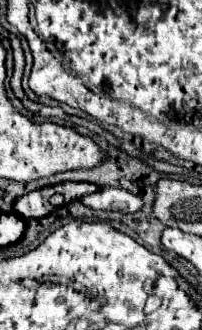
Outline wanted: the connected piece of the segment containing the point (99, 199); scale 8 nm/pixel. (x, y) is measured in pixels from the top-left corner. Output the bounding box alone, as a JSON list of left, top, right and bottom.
[81,188,143,212]

